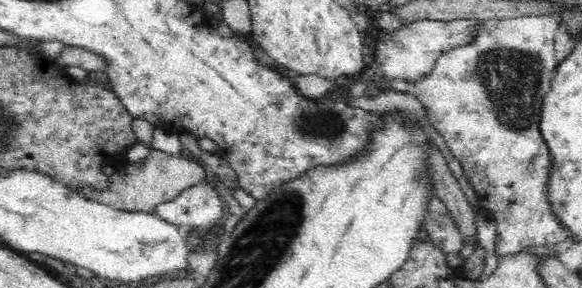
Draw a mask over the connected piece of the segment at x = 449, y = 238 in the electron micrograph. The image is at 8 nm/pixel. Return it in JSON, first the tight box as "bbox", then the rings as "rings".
{"bbox":[424,194,464,255],"rings":[[[435,194],[428,200],[428,214],[424,226],[431,242],[441,248],[445,255],[460,253],[464,243],[463,234],[451,218],[445,203]]]}

